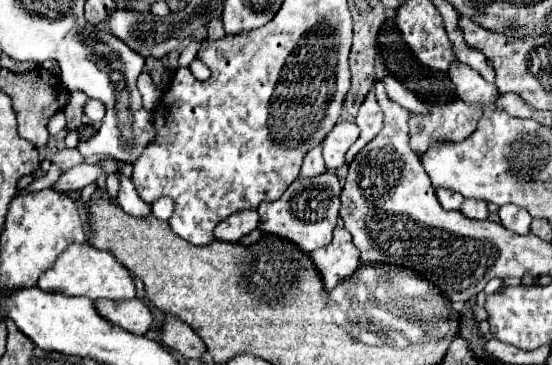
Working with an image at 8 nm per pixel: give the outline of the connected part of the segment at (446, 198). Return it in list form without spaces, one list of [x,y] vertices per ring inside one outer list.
[[[436,189],[436,197],[440,201],[440,205],[446,209],[446,211],[456,211],[460,209],[464,197],[454,193],[454,191],[448,191],[448,189]]]

